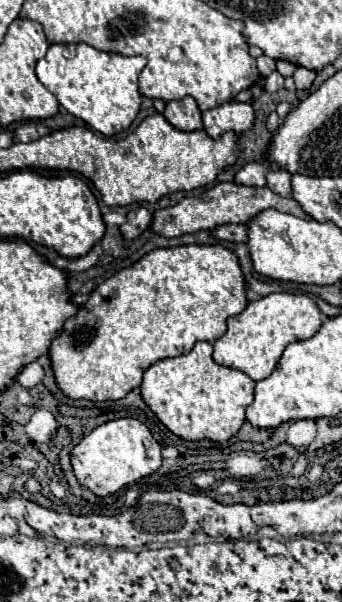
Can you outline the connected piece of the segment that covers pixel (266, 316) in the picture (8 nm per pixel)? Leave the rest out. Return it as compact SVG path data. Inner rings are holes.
M270 293L266 297L260 297L256 301L250 301L248 307L240 313L228 319L228 329L226 333L214 341L214 361L232 369L238 369L242 373L246 373L248 377L252 377L254 381L266 379L278 365L282 351L286 349L286 345L296 343L296 341L304 341L310 339L318 333L318 329L322 327L324 315L320 313L318 305L308 297L308 295L294 295L294 293Z

